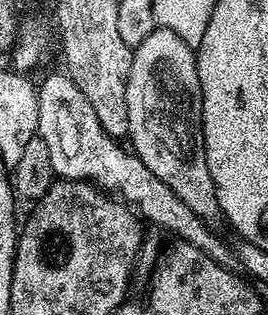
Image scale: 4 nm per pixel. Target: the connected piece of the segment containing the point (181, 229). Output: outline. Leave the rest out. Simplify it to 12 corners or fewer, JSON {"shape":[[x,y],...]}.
{"shape":[[65,72],[38,90],[59,178],[117,195],[226,270],[237,252],[129,148]]}

